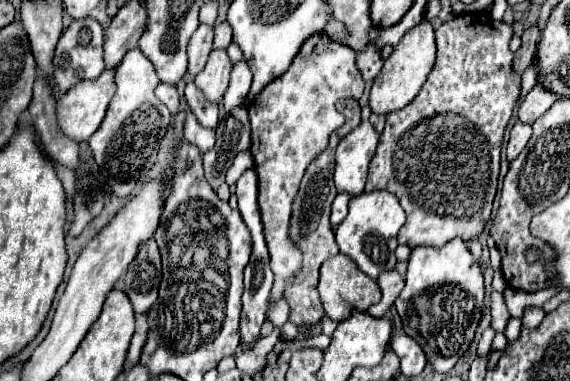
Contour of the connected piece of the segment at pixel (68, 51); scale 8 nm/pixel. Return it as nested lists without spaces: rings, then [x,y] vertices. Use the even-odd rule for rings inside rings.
[[[89,17],[75,19],[59,37],[53,65],[55,65],[53,77],[55,77],[55,85],[59,93],[69,91],[81,79],[96,79],[105,69],[103,65],[103,27],[95,19],[89,19]]]

